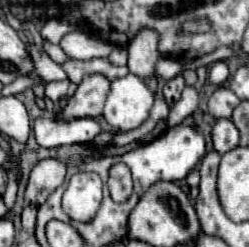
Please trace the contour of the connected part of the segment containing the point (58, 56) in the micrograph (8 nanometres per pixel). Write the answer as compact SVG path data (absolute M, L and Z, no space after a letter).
M45 41L45 51L47 51L47 55L49 55L55 63L65 63L65 61L67 61L67 55L63 53L63 49L61 49L59 45L53 45L53 43Z

